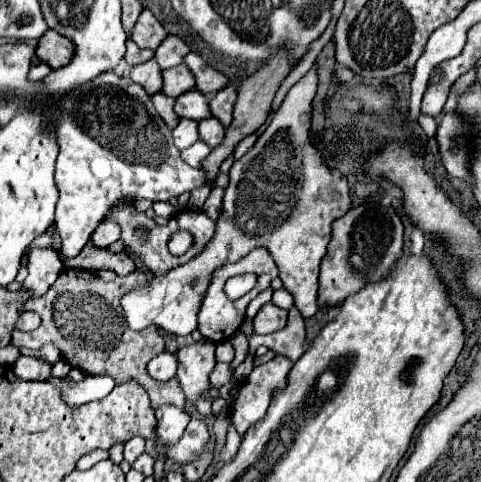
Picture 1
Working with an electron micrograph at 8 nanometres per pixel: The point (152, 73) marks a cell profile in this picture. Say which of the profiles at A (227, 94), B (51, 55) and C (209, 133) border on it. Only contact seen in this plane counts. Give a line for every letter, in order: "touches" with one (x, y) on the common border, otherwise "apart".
A: apart
B: apart
C: apart

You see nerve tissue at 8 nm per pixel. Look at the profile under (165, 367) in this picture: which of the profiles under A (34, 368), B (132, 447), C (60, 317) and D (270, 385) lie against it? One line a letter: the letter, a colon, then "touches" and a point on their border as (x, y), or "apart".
A: apart
B: apart
C: touches (152, 375)
D: apart

